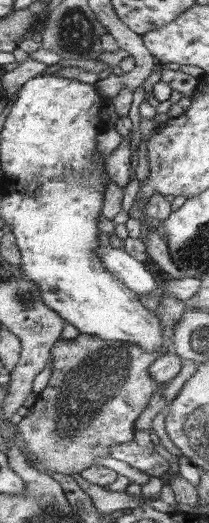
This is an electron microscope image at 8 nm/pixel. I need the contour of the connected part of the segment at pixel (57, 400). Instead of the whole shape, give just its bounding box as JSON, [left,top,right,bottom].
[18,292,190,475]

